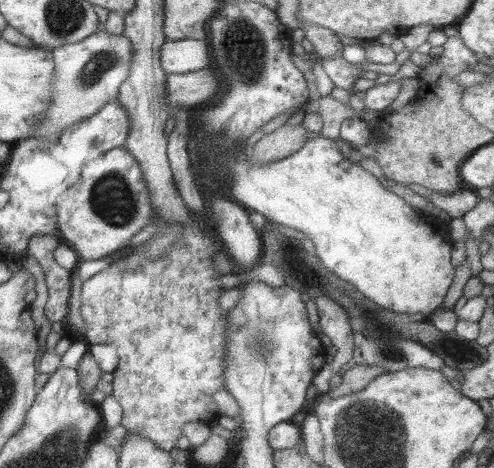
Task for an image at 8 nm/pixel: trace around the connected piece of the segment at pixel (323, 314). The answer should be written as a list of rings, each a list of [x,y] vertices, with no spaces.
[[[322,296],[316,300],[316,308],[319,314],[319,325],[322,327],[322,332],[330,338],[334,352],[332,363],[325,364],[324,368],[317,372],[322,380],[314,380],[318,394],[326,395],[331,391],[330,379],[353,358],[354,330],[346,310],[336,302]]]

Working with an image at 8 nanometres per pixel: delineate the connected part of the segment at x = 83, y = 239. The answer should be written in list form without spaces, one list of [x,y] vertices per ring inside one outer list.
[[[124,146],[83,164],[79,179],[56,199],[62,243],[72,247],[81,261],[98,260],[128,248],[130,239],[154,215],[151,194],[137,160]]]

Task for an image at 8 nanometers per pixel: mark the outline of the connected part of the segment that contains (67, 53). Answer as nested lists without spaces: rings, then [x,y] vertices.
[[[100,31],[87,36],[80,42],[64,44],[53,51],[55,79],[49,111],[34,134],[28,137],[42,137],[57,141],[70,126],[80,124],[80,120],[96,115],[106,103],[117,99],[118,90],[127,79],[134,48],[126,35],[108,34]]]

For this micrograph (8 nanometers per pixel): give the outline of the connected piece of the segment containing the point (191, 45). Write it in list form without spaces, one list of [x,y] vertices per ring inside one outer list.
[[[166,39],[160,48],[162,69],[167,74],[184,74],[212,66],[210,44],[206,39]]]

